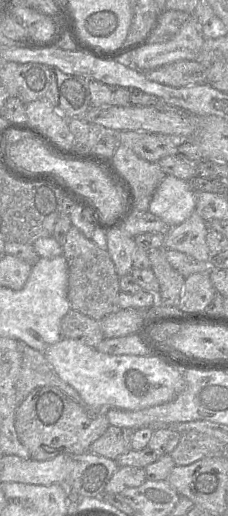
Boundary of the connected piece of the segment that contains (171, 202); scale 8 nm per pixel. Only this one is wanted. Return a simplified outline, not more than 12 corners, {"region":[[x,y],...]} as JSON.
{"region":[[166,175],[148,211],[170,227],[196,208],[189,181]]}

